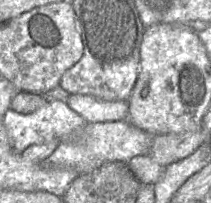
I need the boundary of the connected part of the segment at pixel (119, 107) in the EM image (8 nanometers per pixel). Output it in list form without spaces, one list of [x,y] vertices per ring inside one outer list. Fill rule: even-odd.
[[[71,94],[66,104],[86,123],[128,120],[128,100],[104,101],[90,95]]]

